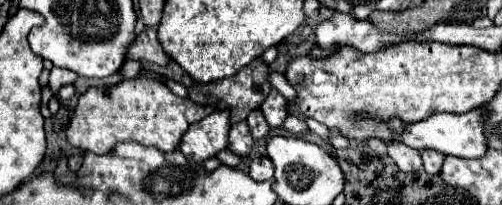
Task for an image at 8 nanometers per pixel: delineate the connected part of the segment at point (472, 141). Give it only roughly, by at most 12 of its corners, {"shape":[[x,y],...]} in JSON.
{"shape":[[482,110],[390,118],[390,142],[456,158],[486,150]]}

